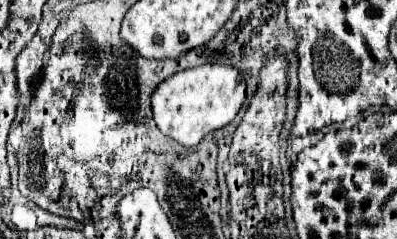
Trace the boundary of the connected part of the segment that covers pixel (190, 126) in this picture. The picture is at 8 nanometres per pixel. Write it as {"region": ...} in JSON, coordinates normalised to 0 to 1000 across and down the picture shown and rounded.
{"region":[[[514,268],[458,293],[408,335],[383,385],[383,469],[408,561],[469,619],[489,619],[524,552],[564,536],[589,502],[620,410],[620,343],[599,285],[564,268]]]}

